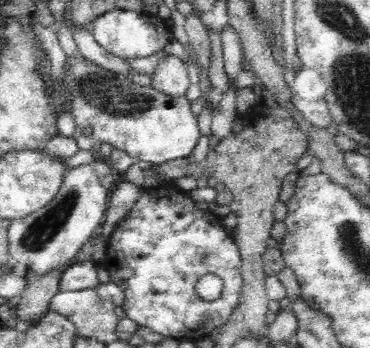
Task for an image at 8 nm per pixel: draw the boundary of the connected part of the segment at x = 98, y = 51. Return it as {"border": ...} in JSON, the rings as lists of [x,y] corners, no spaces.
{"border":[[[72,25],[72,32],[74,32],[73,37],[76,45],[78,46],[79,53],[90,62],[96,64],[96,66],[102,66],[122,74],[122,76],[130,77],[129,74],[132,72],[131,66],[127,63],[126,60],[114,56],[112,53],[104,50],[102,46],[99,46],[99,43],[94,39],[93,33],[88,32],[84,26]]]}

